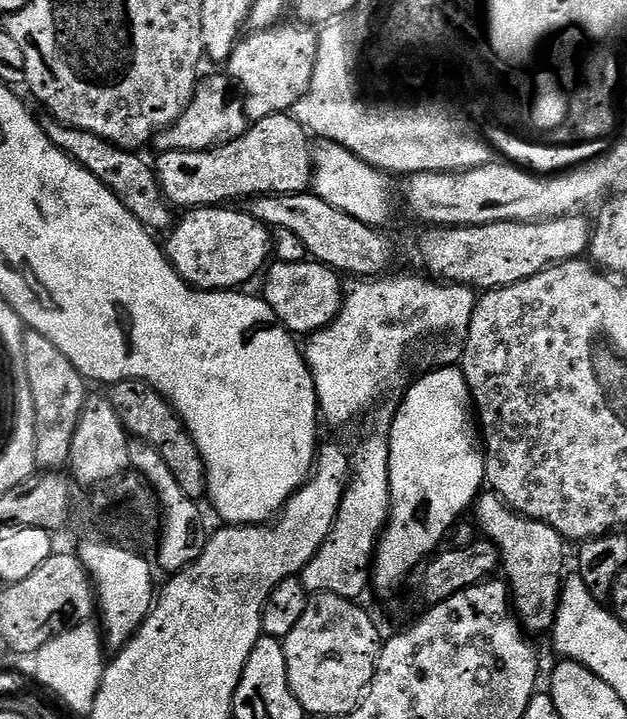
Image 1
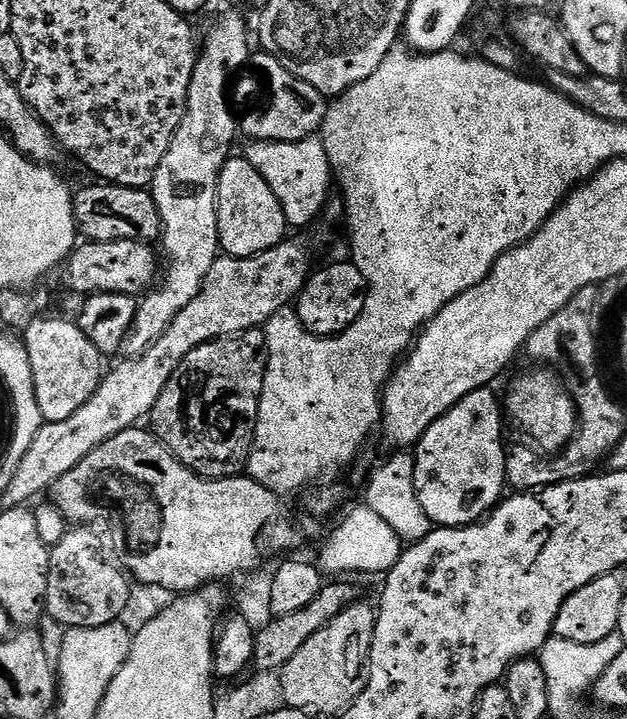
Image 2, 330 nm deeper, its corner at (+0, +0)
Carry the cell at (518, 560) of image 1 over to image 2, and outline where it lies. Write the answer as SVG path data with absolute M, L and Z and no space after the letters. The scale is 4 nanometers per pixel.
M487 387L466 394L445 416L434 421L414 445L414 490L433 525L465 528L485 519L505 499L506 420L502 415L501 397L492 391Z

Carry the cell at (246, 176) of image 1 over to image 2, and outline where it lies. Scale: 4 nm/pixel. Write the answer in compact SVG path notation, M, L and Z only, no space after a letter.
M92 182L89 188L77 191L72 197L79 235L88 242L118 242L142 240L156 242L161 239L160 211L151 191L142 188L123 188L107 182Z

